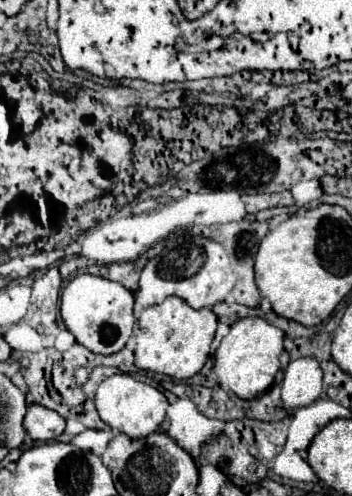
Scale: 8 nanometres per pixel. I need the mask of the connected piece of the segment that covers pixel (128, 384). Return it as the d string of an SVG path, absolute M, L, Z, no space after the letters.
M116 373L116 375L104 379L96 387L94 403L96 403L96 409L100 413L100 419L106 425L110 425L114 431L126 433L132 439L140 439L152 431L156 431L158 425L164 421L166 407L168 407L168 399L164 397L164 393L160 393L152 385L146 385L138 379L134 379L128 373Z

